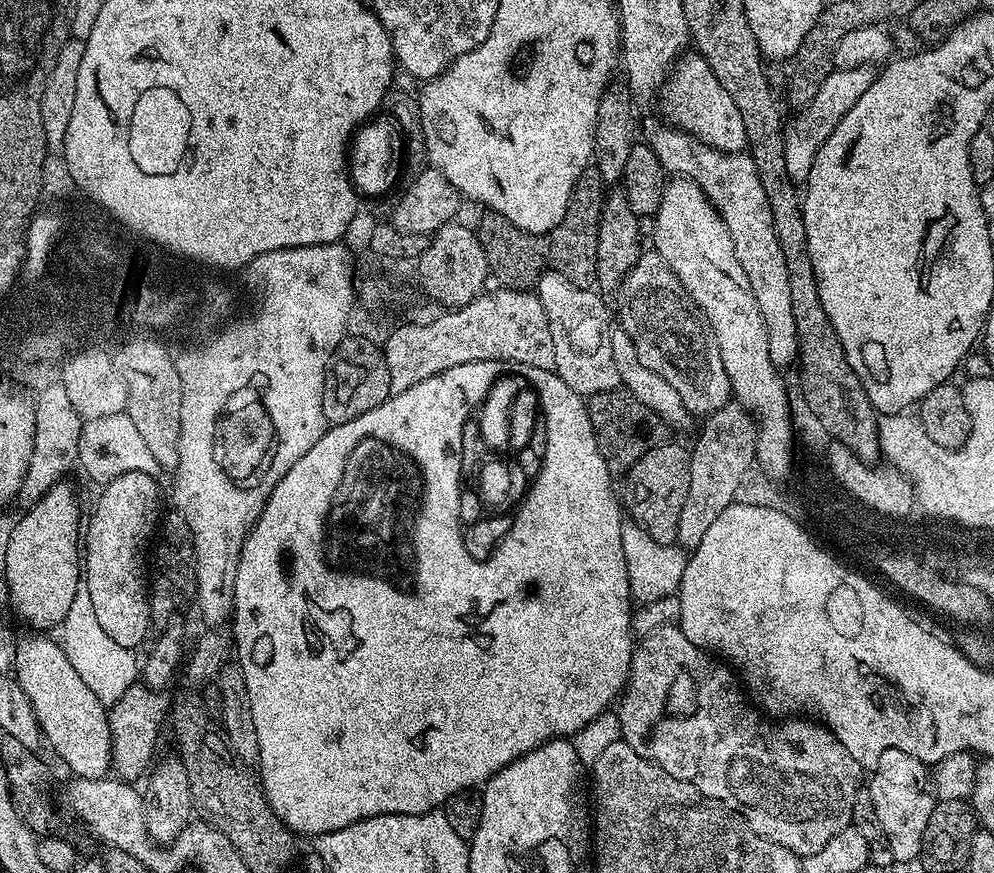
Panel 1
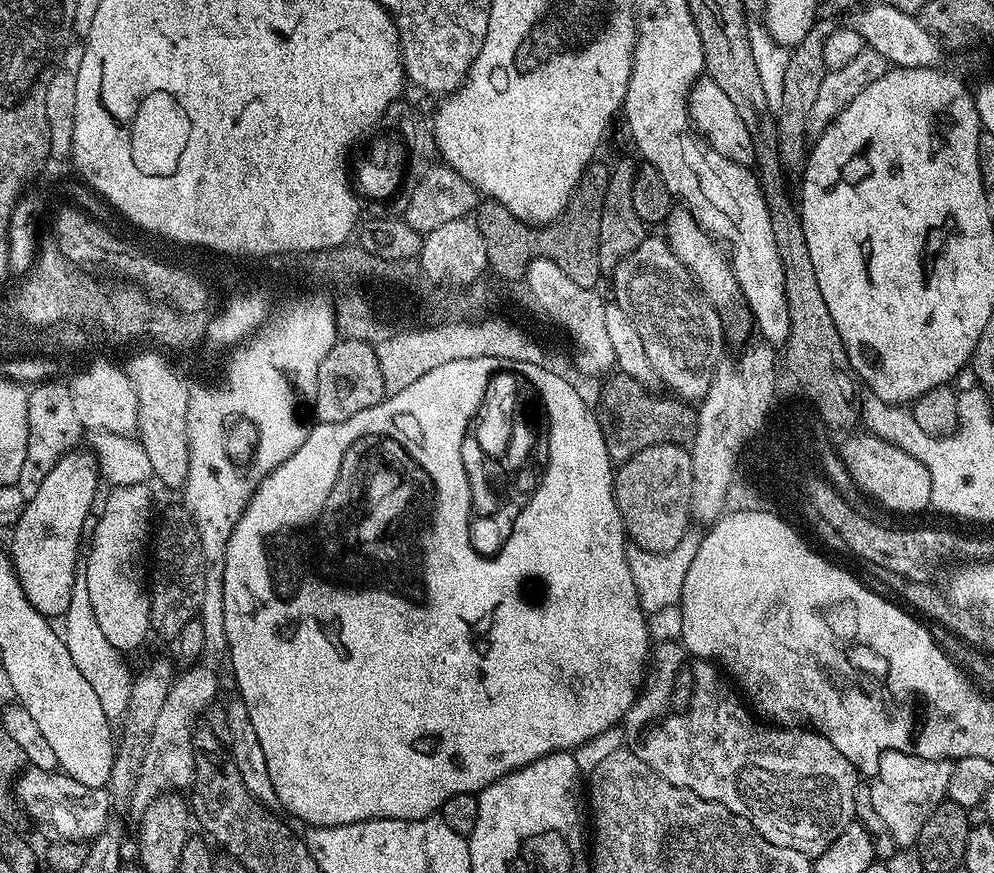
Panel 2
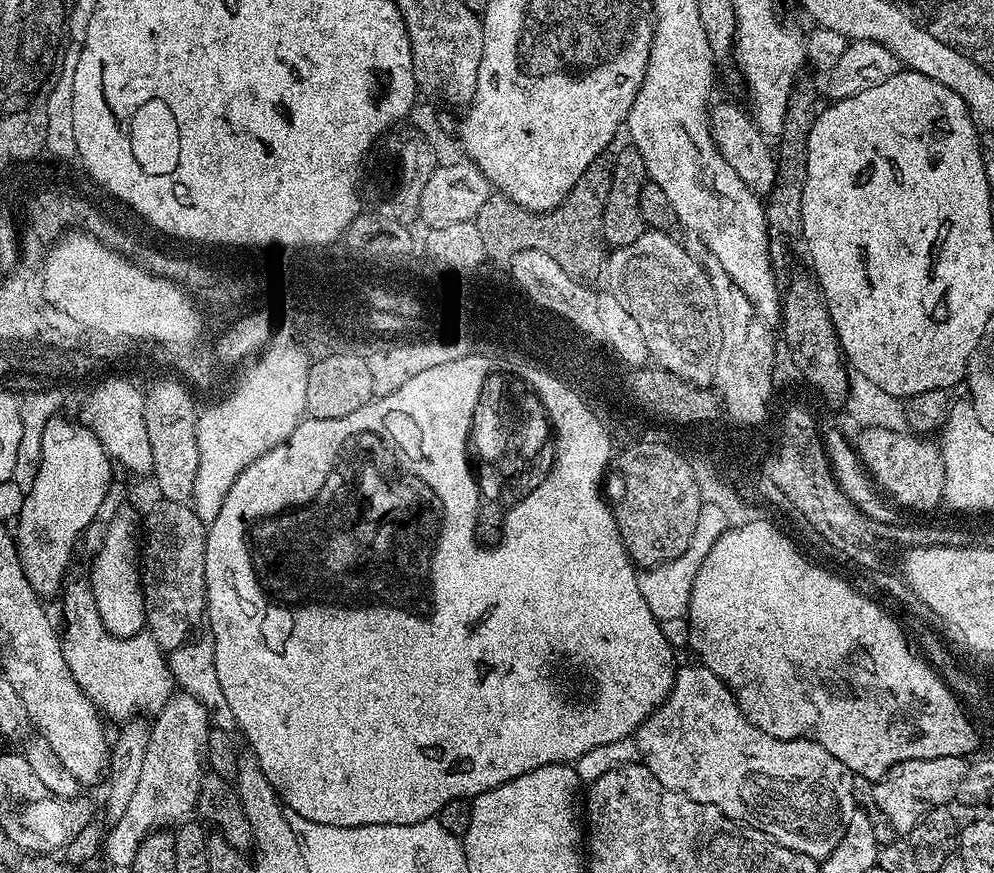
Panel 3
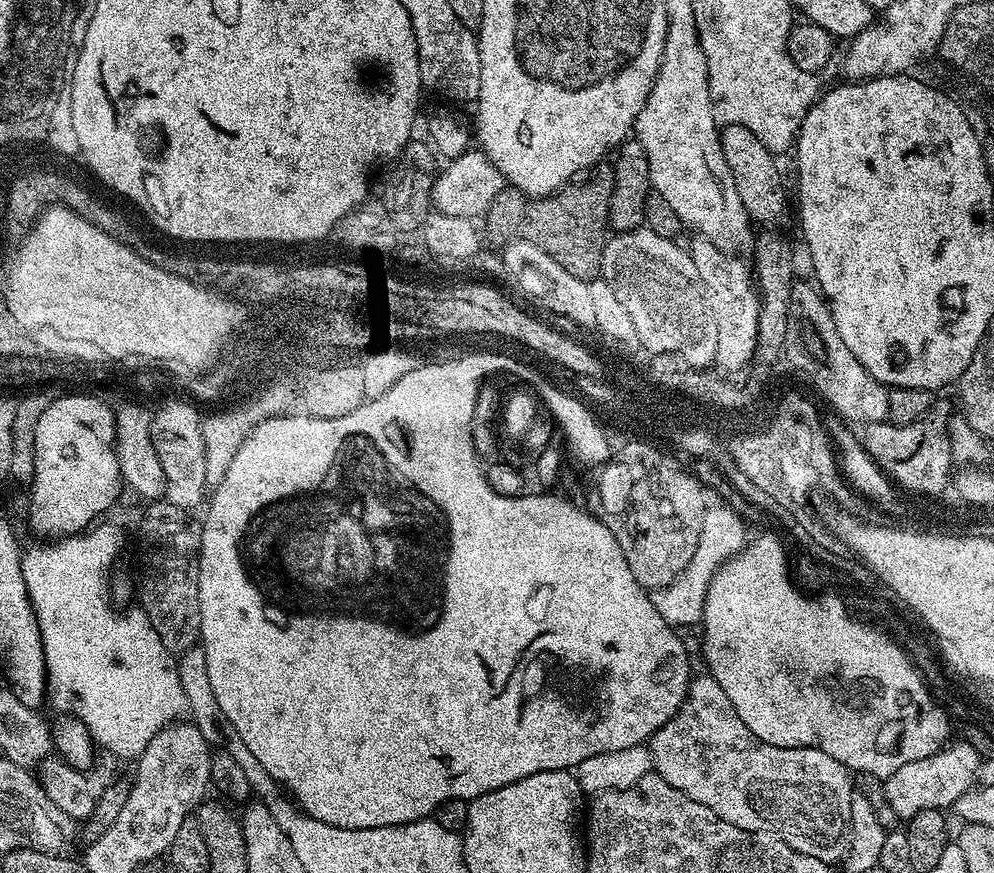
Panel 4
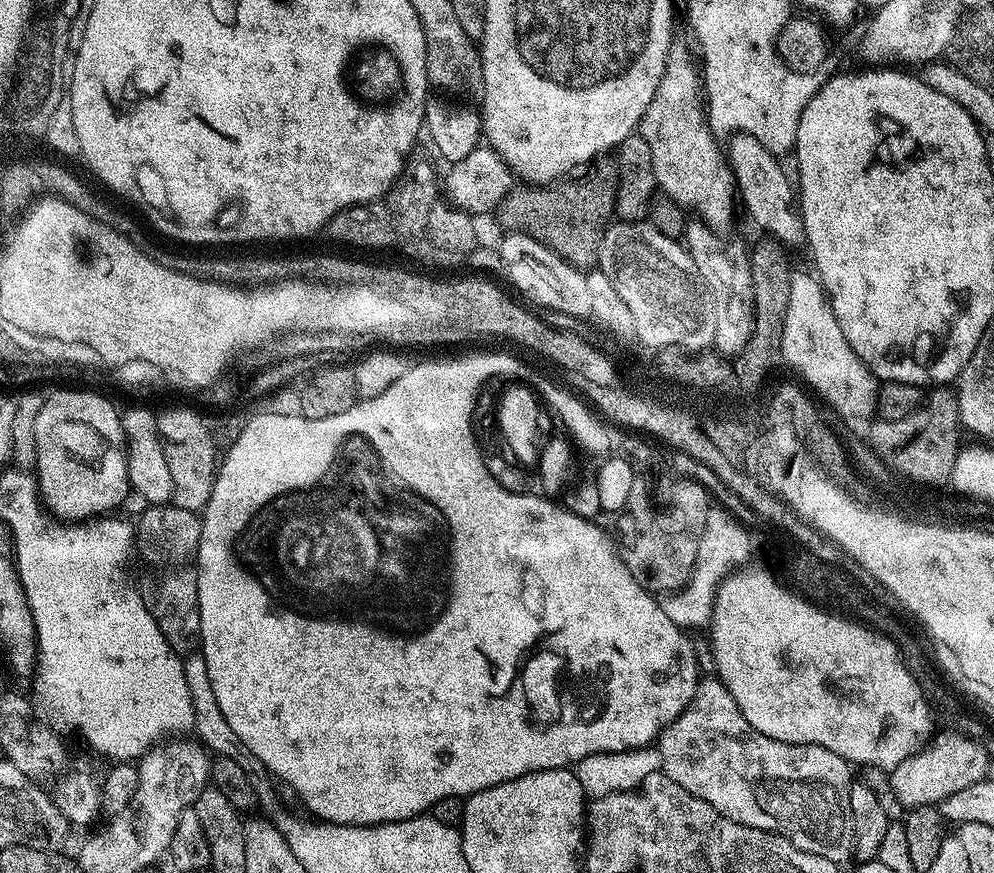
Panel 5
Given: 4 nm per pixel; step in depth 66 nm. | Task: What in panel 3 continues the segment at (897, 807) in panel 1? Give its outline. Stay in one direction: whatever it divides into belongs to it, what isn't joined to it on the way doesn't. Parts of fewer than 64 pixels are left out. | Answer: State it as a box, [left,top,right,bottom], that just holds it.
[872,757,968,834]

